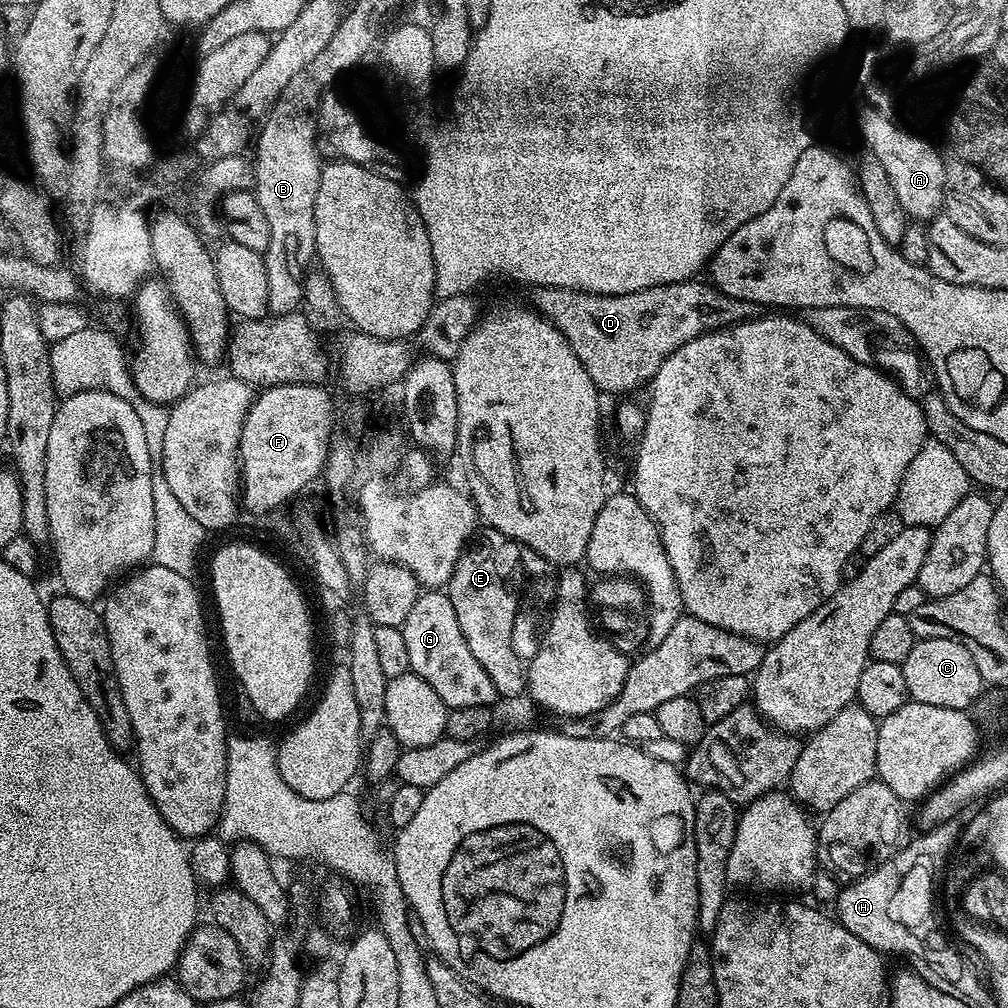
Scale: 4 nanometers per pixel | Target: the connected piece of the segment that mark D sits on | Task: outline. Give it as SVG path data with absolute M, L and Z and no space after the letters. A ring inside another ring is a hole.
M693 278L691 280L683 280L677 284L663 284L662 286L654 286L653 288L638 290L637 292L622 294L621 296L600 296L597 292L579 292L573 288L559 288L558 286L533 287L531 289L532 301L530 301L530 304L535 311L547 318L549 322L564 335L566 342L570 342L574 354L578 354L578 362L582 362L582 366L586 366L586 374L590 374L590 378L594 381L597 389L599 389L601 393L628 392L624 394L632 394L635 388L640 388L643 384L645 387L645 385L654 379L656 377L656 371L662 366L662 362L666 362L666 358L670 358L670 354L674 354L674 350L678 350L684 346L686 342L690 342L694 338L698 338L707 332L716 332L720 328L731 328L732 325L741 324L742 321L753 319L753 317L757 315L758 305L754 302L746 302L745 300L728 296L722 290L718 290L715 284L711 282L705 282L705 284L703 284L702 281L703 279Z

